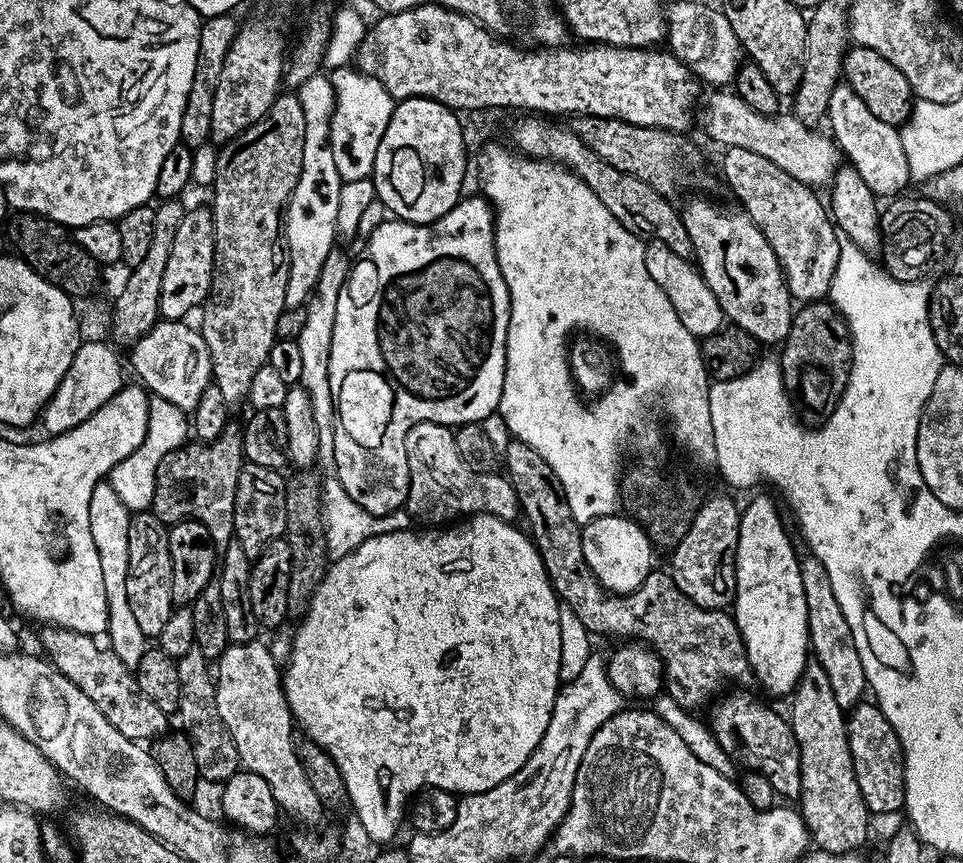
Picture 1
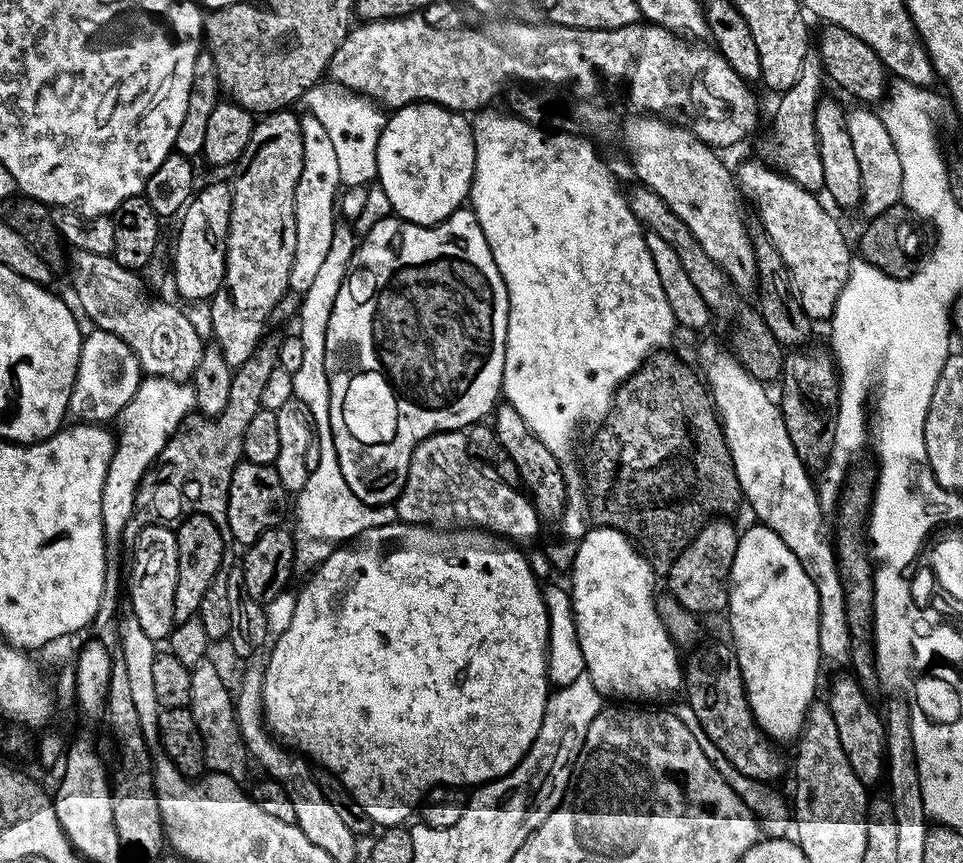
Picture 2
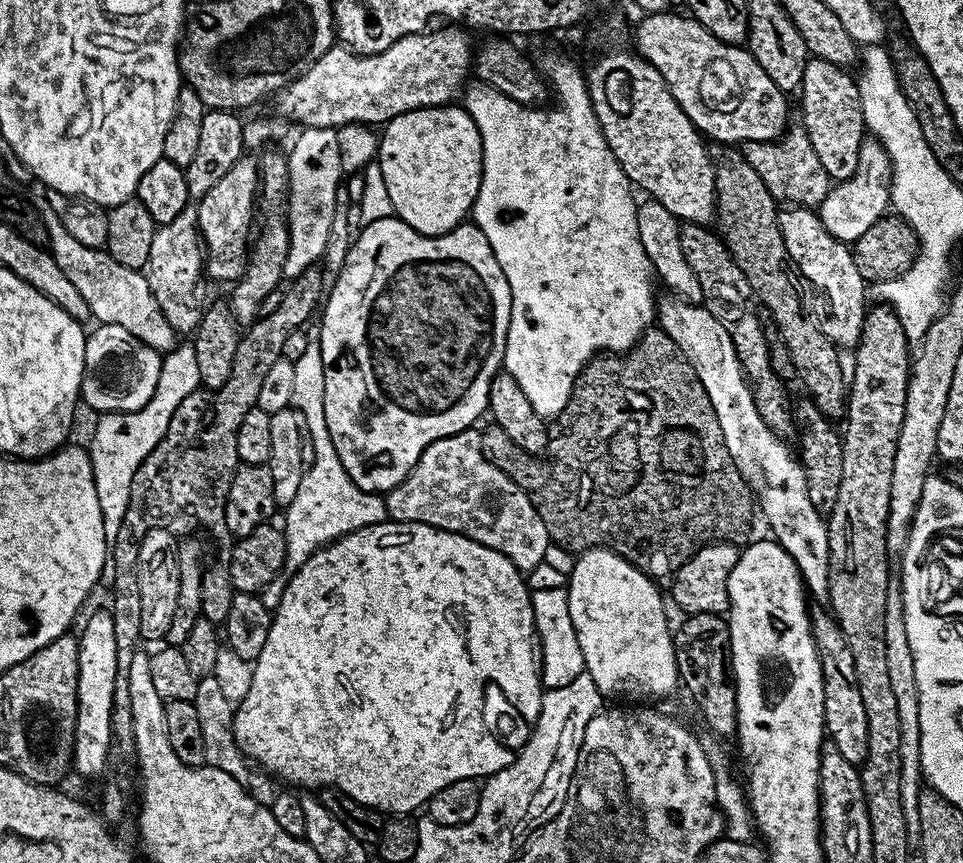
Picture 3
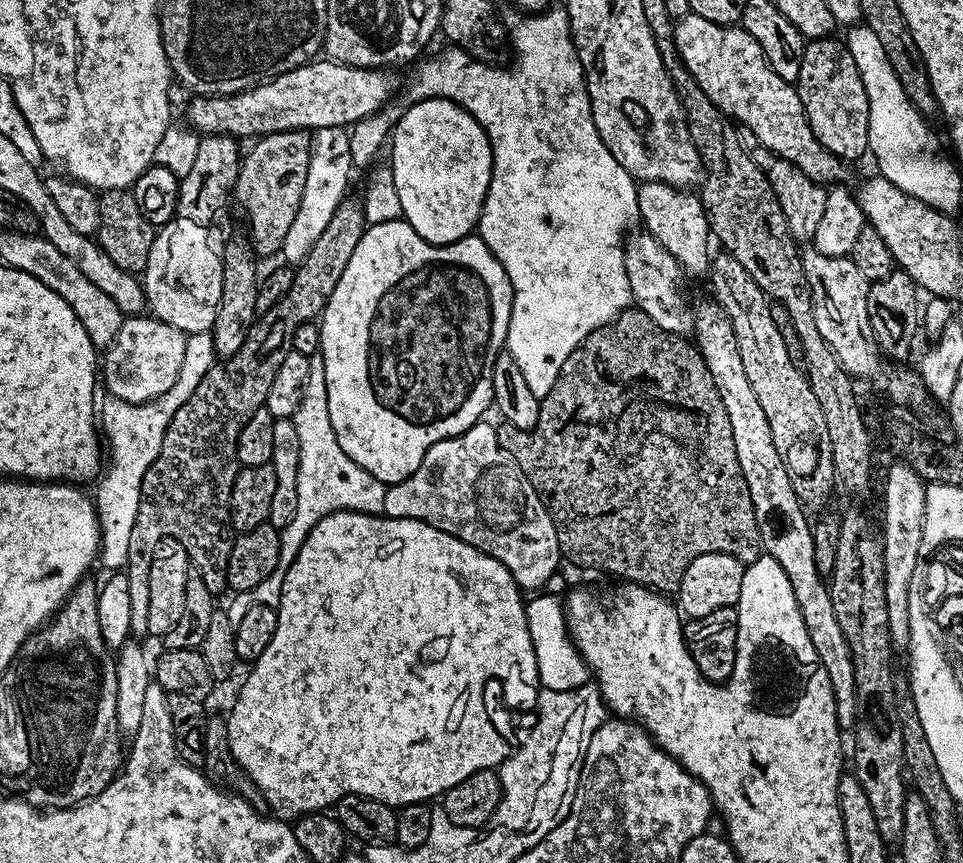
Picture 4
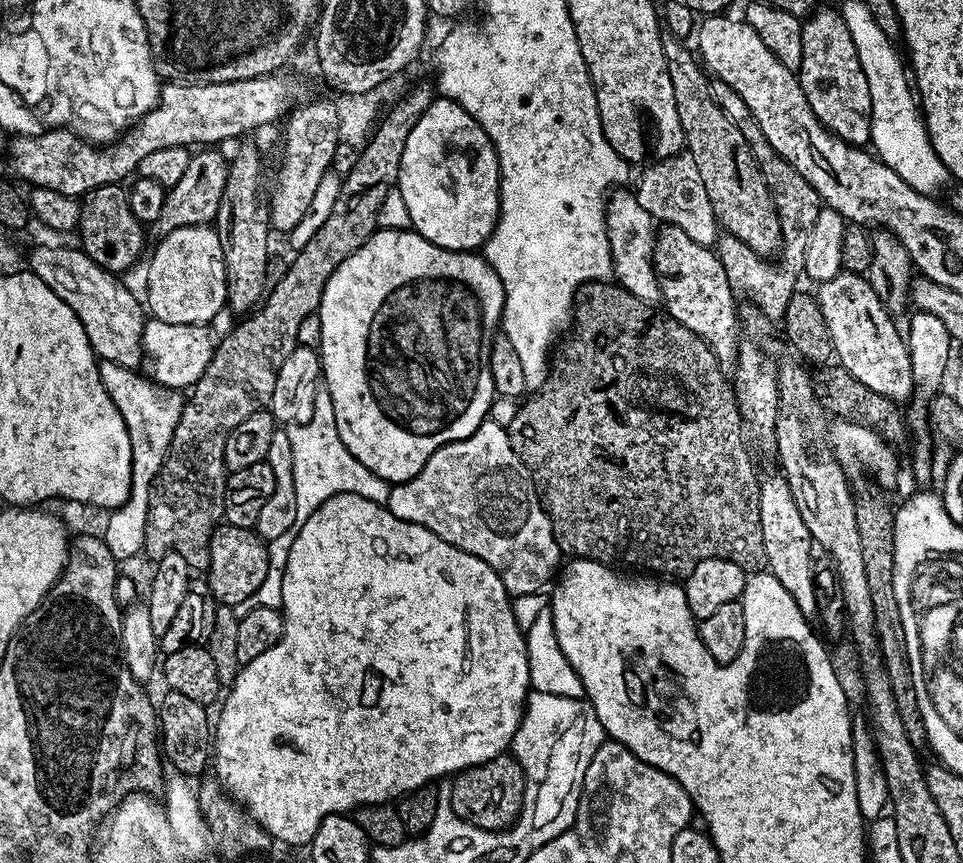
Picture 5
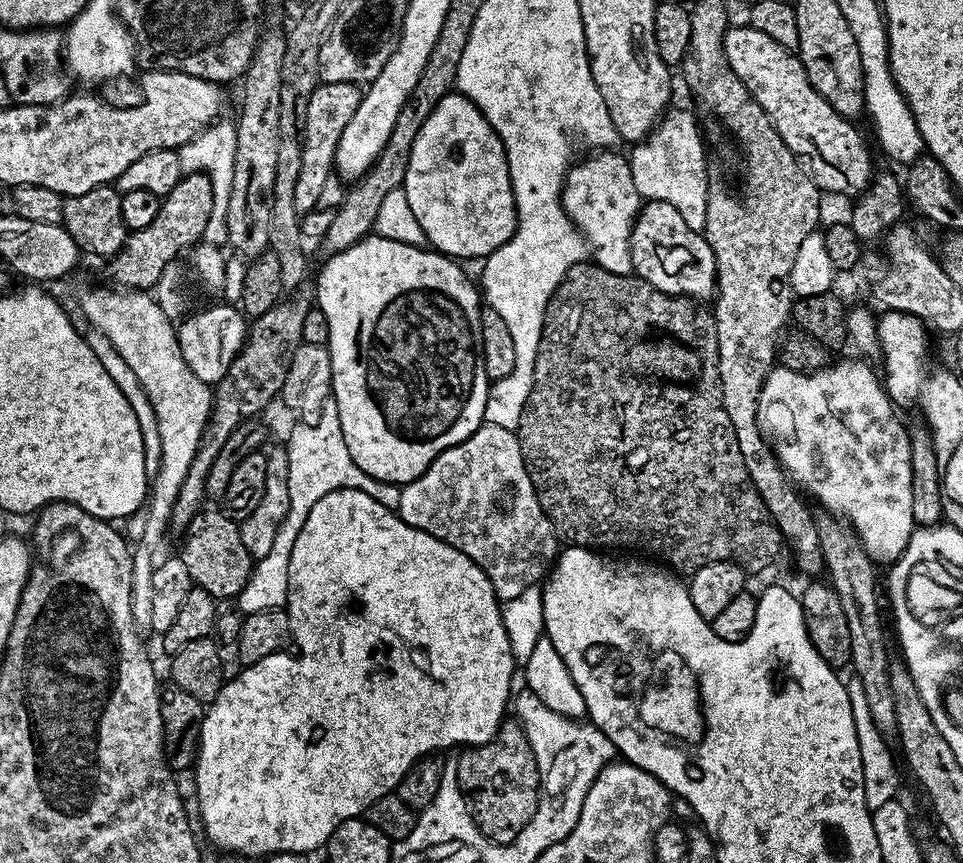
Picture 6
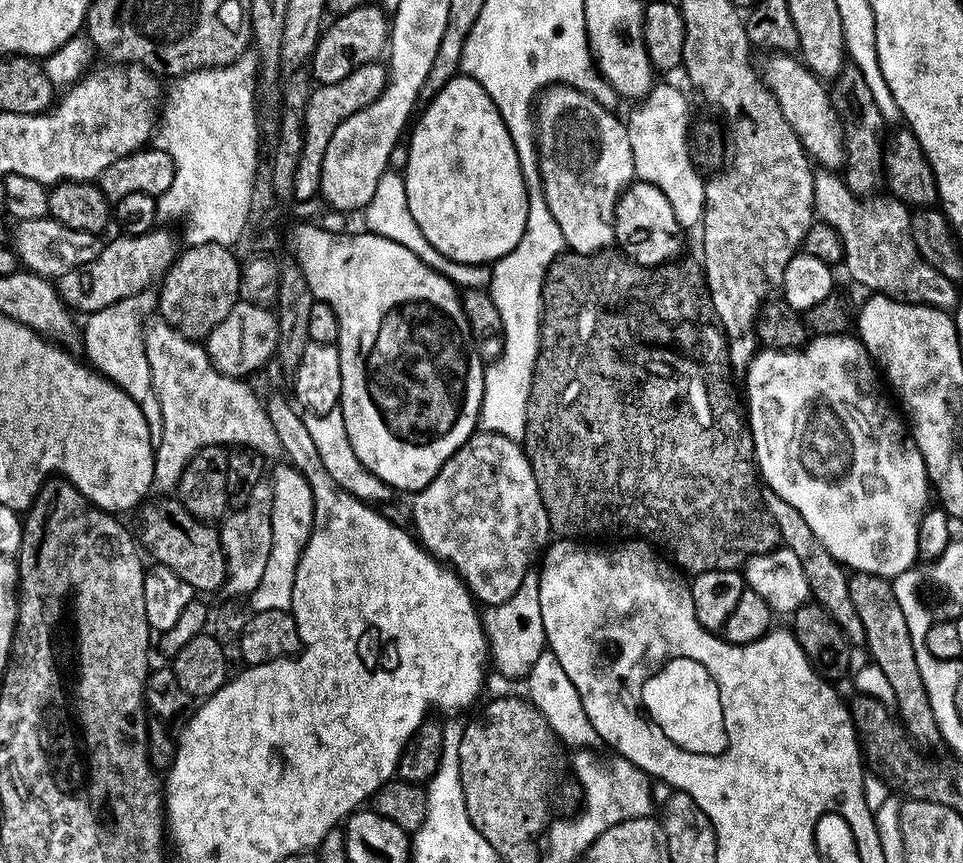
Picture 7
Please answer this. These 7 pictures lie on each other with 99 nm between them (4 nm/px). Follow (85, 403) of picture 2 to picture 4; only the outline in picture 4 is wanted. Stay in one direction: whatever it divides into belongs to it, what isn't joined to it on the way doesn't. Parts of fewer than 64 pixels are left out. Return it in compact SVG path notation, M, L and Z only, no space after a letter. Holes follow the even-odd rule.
M132 314L121 319L120 329L112 343L102 352L102 388L114 400L130 402L131 404L145 404L148 400L158 398L170 390L182 370L182 358L186 351L185 333L174 326L157 320L148 314Z

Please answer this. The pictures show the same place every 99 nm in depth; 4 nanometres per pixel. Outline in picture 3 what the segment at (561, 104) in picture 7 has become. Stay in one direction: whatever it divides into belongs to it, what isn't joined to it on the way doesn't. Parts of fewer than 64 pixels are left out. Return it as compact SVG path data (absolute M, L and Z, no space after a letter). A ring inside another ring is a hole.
M661 295L656 302L658 326L676 343L678 350L686 354L686 362L694 366L694 374L698 382L702 382L710 398L710 406L714 406L714 414L718 414L718 426L722 426L730 458L738 466L742 478L748 481L759 515L760 512L764 515L769 530L773 532L769 533L776 543L783 546L786 554L794 558L805 589L811 595L813 592L820 602L827 601L828 526L825 517L814 510L810 502L804 467L793 453L792 456L788 453L787 446L780 441L783 439L773 432L756 408L752 386L744 375L744 368L734 350L734 342L730 342L730 334L726 334L722 322L718 322L718 318L714 318L714 314L710 314L703 303L691 304L681 296L667 295Z

